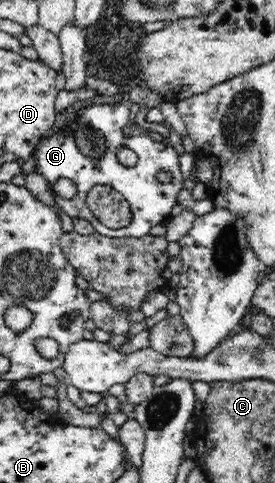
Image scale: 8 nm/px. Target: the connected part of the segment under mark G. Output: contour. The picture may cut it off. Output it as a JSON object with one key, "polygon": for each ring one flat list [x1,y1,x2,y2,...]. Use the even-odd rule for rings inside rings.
{"polygon":[[121,101,117,103,101,103,101,104,91,104,81,107,73,113,71,119,67,122,67,125,59,131,51,130,51,135,47,133,46,136,39,139,39,143,35,144,34,150,30,153,30,156,35,161,34,172,41,175,47,180,47,183,55,183,59,177,69,178,79,186,79,195,75,199,61,199,60,197,54,197,54,203,60,207,69,217,72,219,86,219,95,229,96,233,102,235,103,237,145,237,145,235,150,235,149,231,155,227,155,225,163,224,168,222,174,213,178,210,177,205,177,195,181,191,183,185,183,178,181,176,181,170,179,168,179,156,175,152,175,148,170,145,169,142,163,138,155,137,150,132,140,131,133,128,132,126,132,114,134,110,133,107,123,103],[79,130,97,130,101,136,103,136,104,148,102,149,102,154,95,158,95,156,85,156,81,153,77,144,77,131],[125,145,129,149,133,149,138,155,138,162,132,166,125,166,119,162,117,158,117,146],[159,173,169,173,171,178,168,183,163,183,157,178],[99,184,109,184,113,186,120,194,124,195,124,198,130,203,131,209,133,210,133,223,125,229,111,229,105,227,88,208,86,204,86,195,89,190,92,189,94,185]]}

